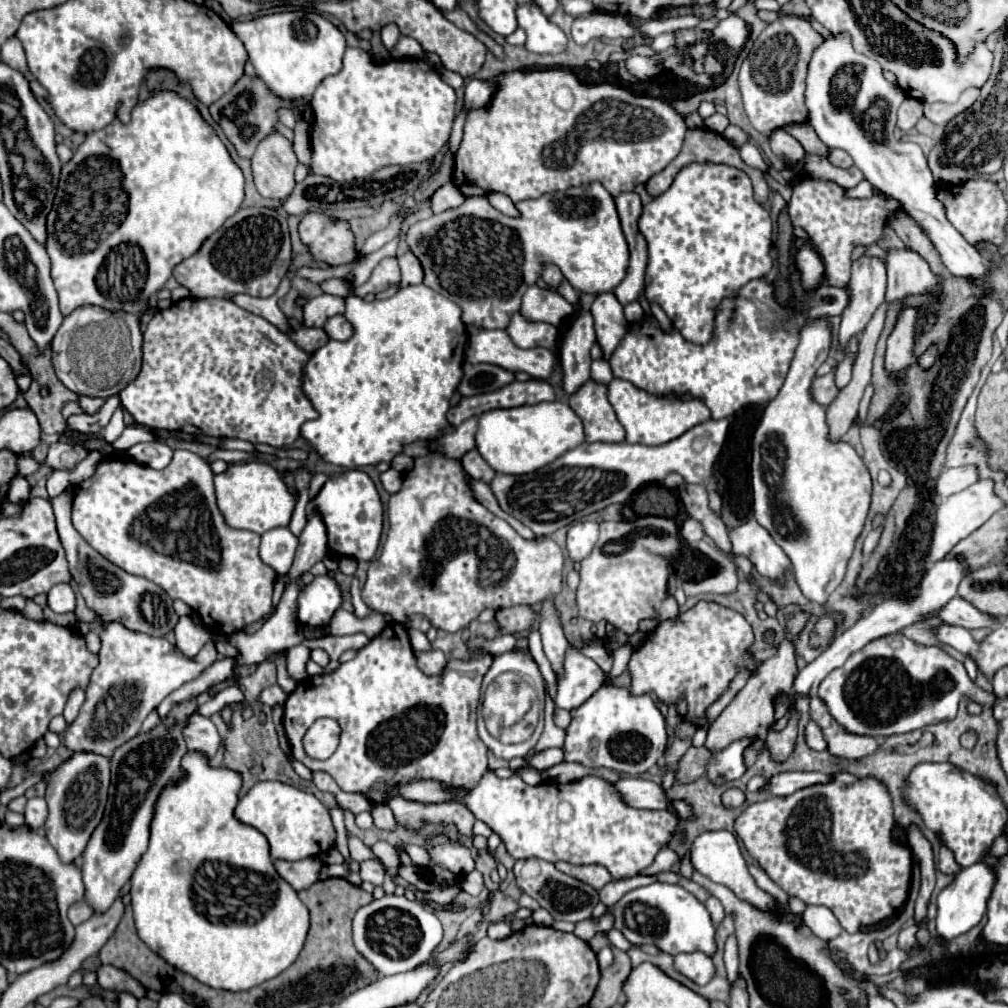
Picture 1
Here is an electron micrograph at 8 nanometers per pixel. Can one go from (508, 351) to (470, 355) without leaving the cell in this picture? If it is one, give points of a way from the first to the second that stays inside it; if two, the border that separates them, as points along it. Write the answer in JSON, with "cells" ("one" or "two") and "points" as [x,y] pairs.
{"cells":"one","points":[[491,352]]}

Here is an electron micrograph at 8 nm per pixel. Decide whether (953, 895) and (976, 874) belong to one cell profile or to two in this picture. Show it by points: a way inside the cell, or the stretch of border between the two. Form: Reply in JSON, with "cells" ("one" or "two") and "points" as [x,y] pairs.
{"cells":"one","points":[[964,883]]}

